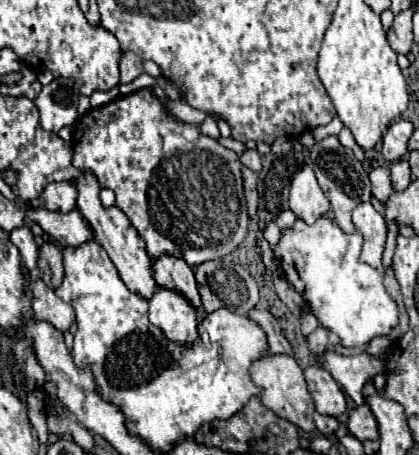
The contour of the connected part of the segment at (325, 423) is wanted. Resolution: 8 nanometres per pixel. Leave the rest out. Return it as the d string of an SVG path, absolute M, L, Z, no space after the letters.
M314 414L314 424L322 434L334 434L338 430L338 420L334 416L324 416L324 414Z

